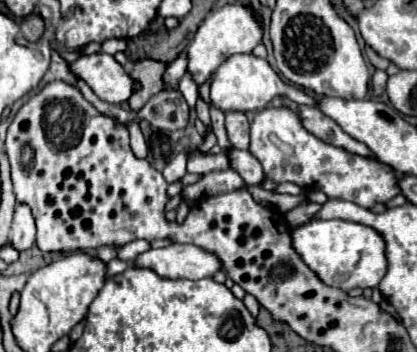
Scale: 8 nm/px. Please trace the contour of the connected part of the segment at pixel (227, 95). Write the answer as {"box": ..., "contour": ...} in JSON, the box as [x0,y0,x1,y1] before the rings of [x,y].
{"box":[211,54,319,112],"contour":[[[233,54],[213,74],[211,102],[213,102],[213,106],[217,106],[223,112],[263,110],[275,96],[287,96],[301,106],[319,106],[319,100],[315,96],[305,94],[293,85],[283,84],[283,80],[271,68],[271,64],[265,58],[257,58],[255,54]]]}

